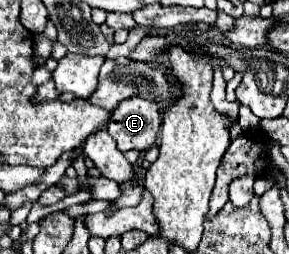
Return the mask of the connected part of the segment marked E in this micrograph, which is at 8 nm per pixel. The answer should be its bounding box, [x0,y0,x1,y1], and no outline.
[107,97,159,151]

